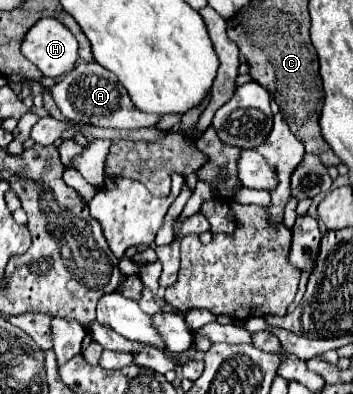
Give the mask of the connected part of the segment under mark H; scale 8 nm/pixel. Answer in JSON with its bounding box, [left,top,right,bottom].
[21,19,79,77]

